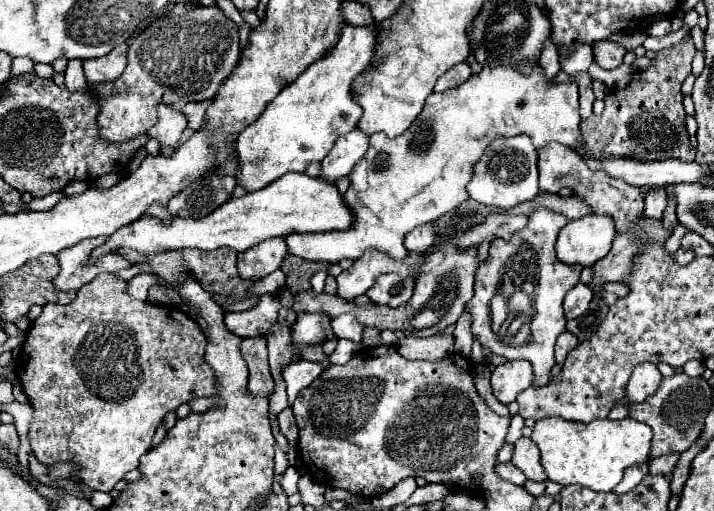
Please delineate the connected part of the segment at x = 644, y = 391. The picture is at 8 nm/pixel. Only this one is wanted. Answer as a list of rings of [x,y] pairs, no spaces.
[[[639,363],[639,365],[635,365],[635,369],[627,381],[625,399],[633,401],[633,403],[641,403],[657,391],[659,383],[661,383],[661,373],[659,373],[657,365]]]

